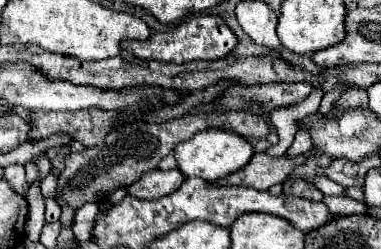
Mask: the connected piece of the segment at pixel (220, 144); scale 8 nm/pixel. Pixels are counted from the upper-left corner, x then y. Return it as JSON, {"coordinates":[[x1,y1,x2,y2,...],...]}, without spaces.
{"coordinates":[[203,130,195,134,191,140,181,142,175,146,175,158,179,164,179,170,189,178,197,176,205,182,217,182,249,164,253,156,253,146,239,134,227,132,227,130]]}

